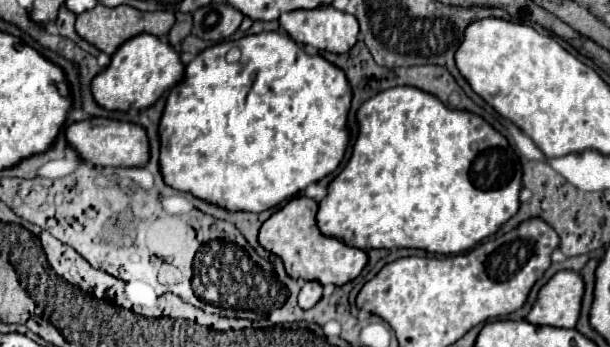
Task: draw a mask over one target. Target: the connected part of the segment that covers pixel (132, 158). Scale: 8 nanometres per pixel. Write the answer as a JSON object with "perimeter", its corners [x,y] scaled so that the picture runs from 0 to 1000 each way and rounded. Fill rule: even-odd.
{"perimeter":[[[149,340],[120,352],[107,375],[107,398],[113,421],[146,473],[152,478],[198,478],[198,484],[218,484],[234,478],[244,455],[244,415],[241,386],[231,363],[215,352],[195,352],[179,340]]]}

